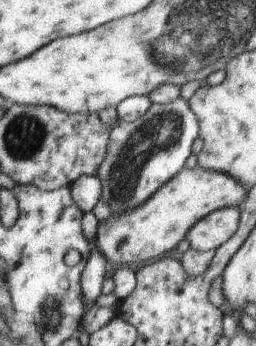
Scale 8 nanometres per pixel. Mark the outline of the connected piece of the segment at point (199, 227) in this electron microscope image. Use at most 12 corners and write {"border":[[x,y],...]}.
{"border":[[237,205],[213,211],[187,232],[190,247],[216,250],[239,227]]}

